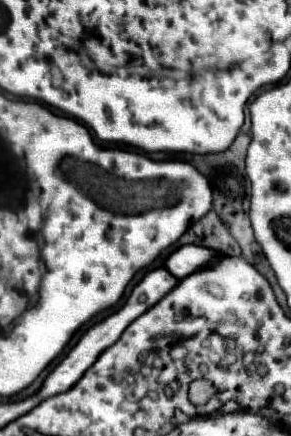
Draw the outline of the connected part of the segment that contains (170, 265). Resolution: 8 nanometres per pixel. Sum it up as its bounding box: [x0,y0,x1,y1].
[163,244,219,280]

